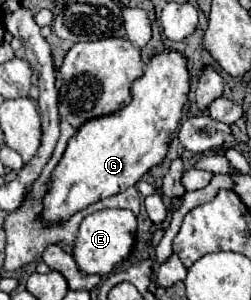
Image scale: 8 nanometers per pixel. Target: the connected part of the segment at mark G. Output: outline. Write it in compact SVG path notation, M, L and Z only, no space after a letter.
M165 51L151 57L143 77L131 87L131 103L117 113L87 121L69 139L67 151L53 171L51 191L43 199L43 219L47 223L67 221L87 205L135 185L151 167L159 165L179 127L187 93L187 57L179 51Z

